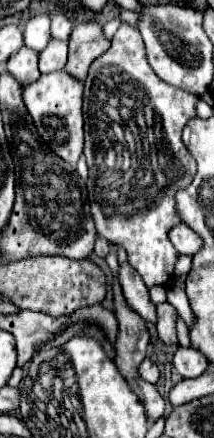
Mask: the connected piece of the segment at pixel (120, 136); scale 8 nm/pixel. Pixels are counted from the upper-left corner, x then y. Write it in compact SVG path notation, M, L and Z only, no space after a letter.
M128 22L120 24L110 48L92 62L84 82L84 156L90 168L88 192L94 224L98 236L126 248L128 262L138 270L148 288L156 284L168 284L178 258L178 252L170 244L166 232L174 224L180 224L178 216L174 216L174 192L190 184L196 172L196 162L182 142L184 126L188 120L196 118L196 104L196 94L174 88L154 74L146 62L142 36Z

